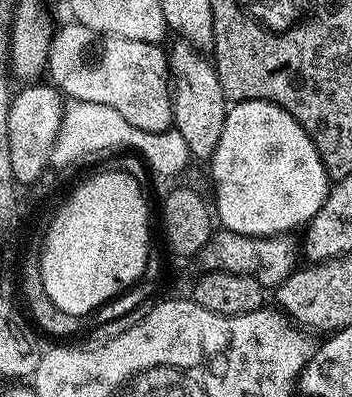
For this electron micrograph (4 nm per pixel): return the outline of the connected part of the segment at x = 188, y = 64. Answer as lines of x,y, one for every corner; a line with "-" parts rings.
184,40
168,50
169,79
173,94
173,128
183,135
190,154
194,158
212,158
215,147
219,147
219,135
223,135
223,123
227,112
227,102
223,87
219,87
217,67
198,46

